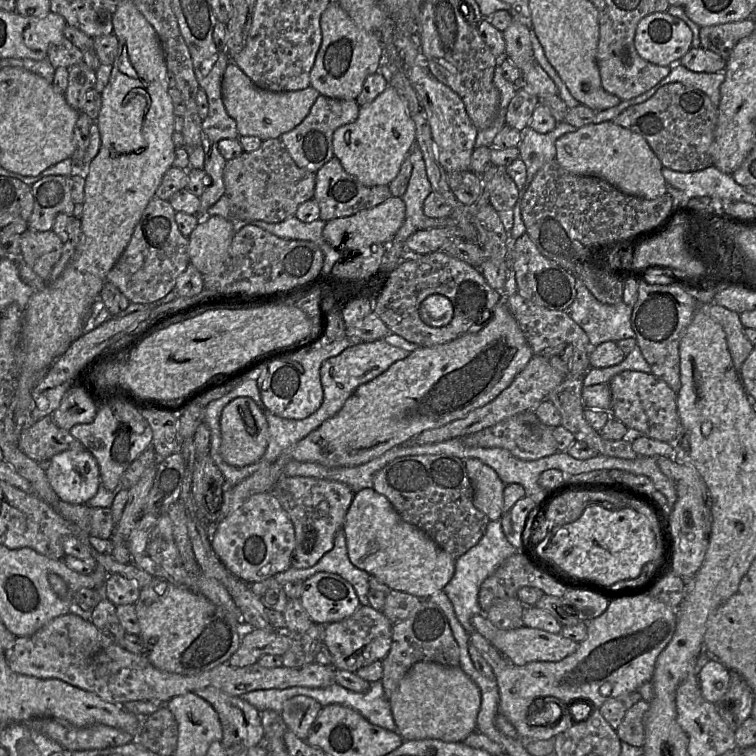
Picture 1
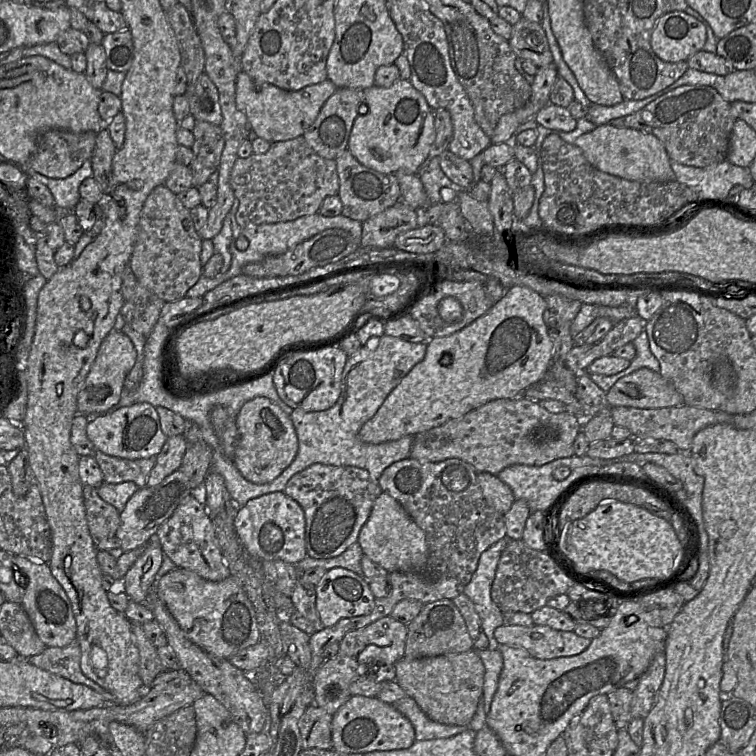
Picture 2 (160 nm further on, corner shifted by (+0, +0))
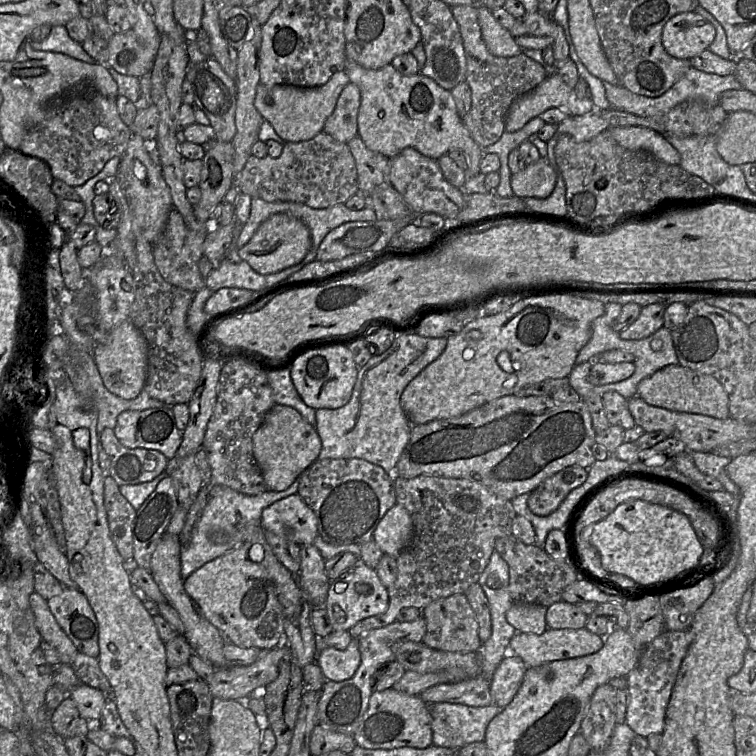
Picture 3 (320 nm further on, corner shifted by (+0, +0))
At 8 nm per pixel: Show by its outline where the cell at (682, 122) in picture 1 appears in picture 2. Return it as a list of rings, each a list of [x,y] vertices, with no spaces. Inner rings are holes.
[[[687,84],[665,93],[633,114],[611,120],[609,124],[651,133],[663,143],[670,160],[703,168],[726,159],[735,121],[731,104],[715,88]]]

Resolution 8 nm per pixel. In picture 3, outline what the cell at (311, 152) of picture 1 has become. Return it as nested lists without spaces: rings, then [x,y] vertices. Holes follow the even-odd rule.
[[[349,82],[339,95],[334,111],[326,119],[323,132],[341,143],[348,143],[353,139],[358,132],[360,102],[359,89]]]

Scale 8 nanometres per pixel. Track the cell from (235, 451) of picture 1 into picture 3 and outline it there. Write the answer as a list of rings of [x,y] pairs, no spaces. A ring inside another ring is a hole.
[[[275,404],[265,415],[263,423],[253,436],[253,456],[268,491],[280,492],[289,488],[318,460],[321,448],[321,439],[315,427],[292,407],[280,404]]]

